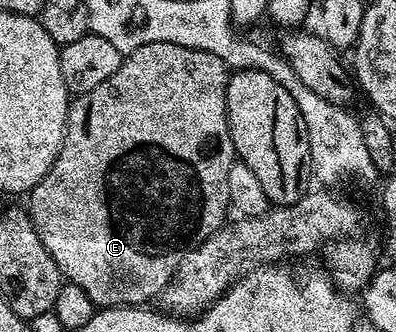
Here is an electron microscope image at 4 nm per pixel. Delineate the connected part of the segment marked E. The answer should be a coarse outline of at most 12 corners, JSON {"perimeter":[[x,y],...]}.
{"perimeter":[[147,43],[27,212],[97,307],[226,224],[230,70]]}

